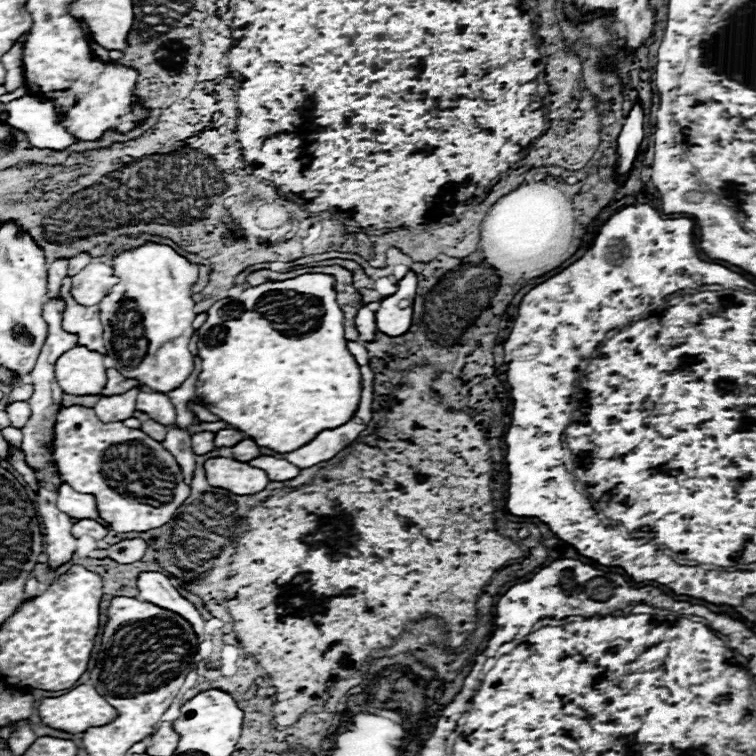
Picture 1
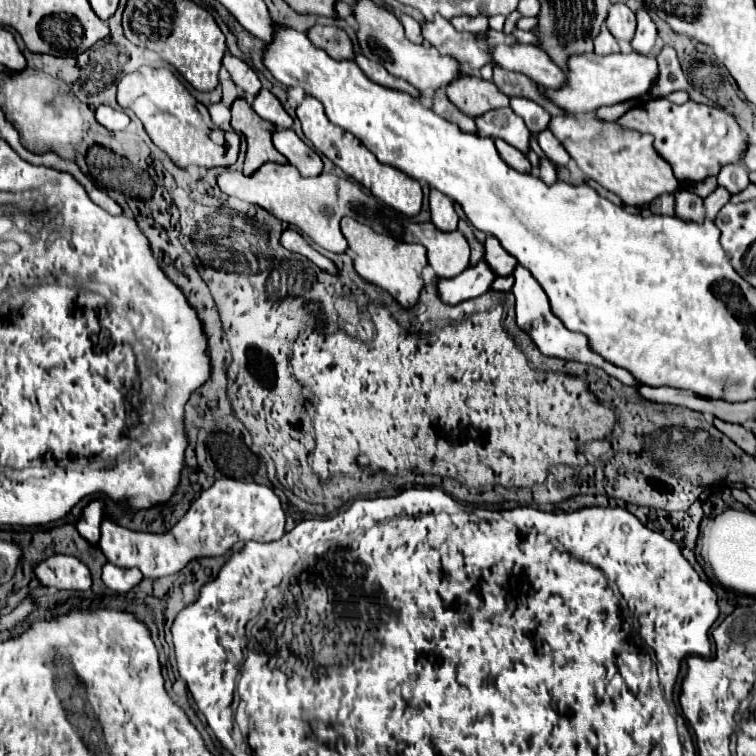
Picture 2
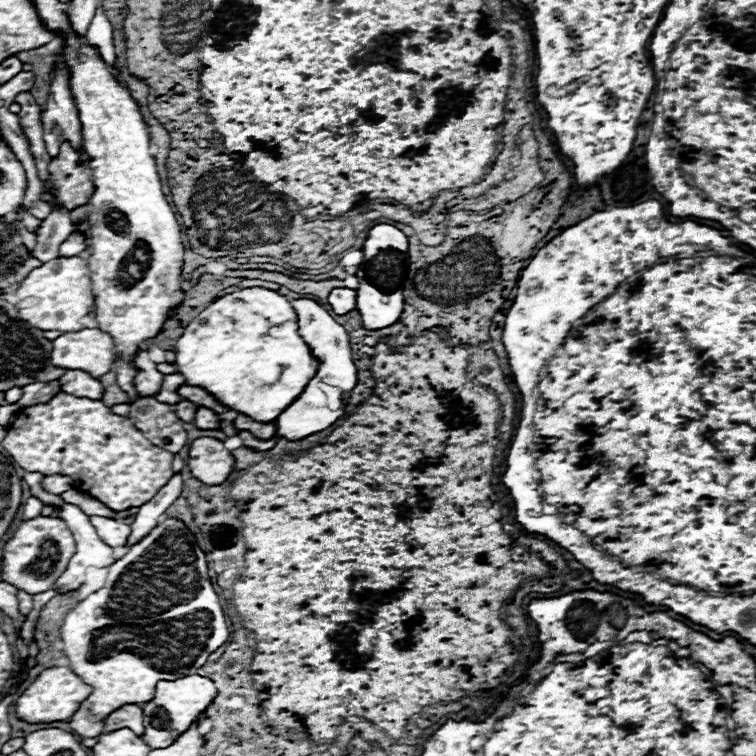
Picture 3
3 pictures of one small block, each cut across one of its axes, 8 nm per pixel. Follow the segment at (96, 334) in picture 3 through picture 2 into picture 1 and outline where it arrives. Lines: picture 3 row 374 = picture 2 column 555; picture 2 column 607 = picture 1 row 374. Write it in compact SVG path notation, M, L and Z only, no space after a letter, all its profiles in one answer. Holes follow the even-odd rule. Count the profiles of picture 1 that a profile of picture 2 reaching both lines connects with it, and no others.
M74 346L56 362L56 382L68 394L100 394L106 386L106 366L100 352Z

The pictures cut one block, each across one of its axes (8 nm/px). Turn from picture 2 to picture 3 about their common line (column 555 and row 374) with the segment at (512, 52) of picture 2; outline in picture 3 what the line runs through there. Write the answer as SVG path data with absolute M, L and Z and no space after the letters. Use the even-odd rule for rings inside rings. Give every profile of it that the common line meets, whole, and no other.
M66 370L66 374L62 378L58 378L58 382L60 382L62 390L68 392L68 394L72 394L72 396L100 400L102 392L104 392L100 380L92 378L84 370Z

